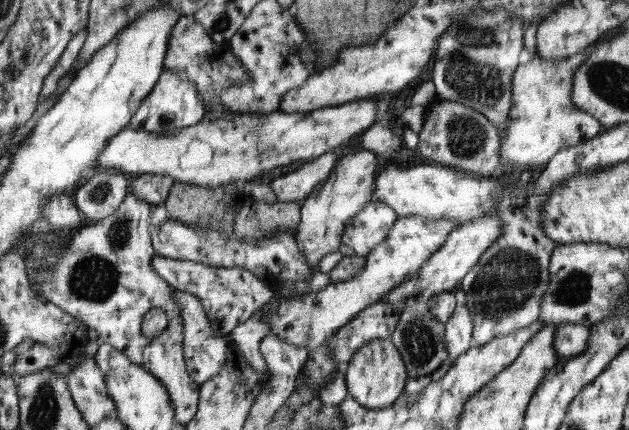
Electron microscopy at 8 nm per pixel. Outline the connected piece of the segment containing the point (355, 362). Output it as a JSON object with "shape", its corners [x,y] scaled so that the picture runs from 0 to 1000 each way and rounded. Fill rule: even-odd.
{"shape":[[[593,788],[580,798],[545,856],[552,919],[588,951],[622,947],[634,928],[645,895],[645,877],[650,874],[645,872],[647,858],[642,858],[642,842],[639,823],[622,788]]]}

